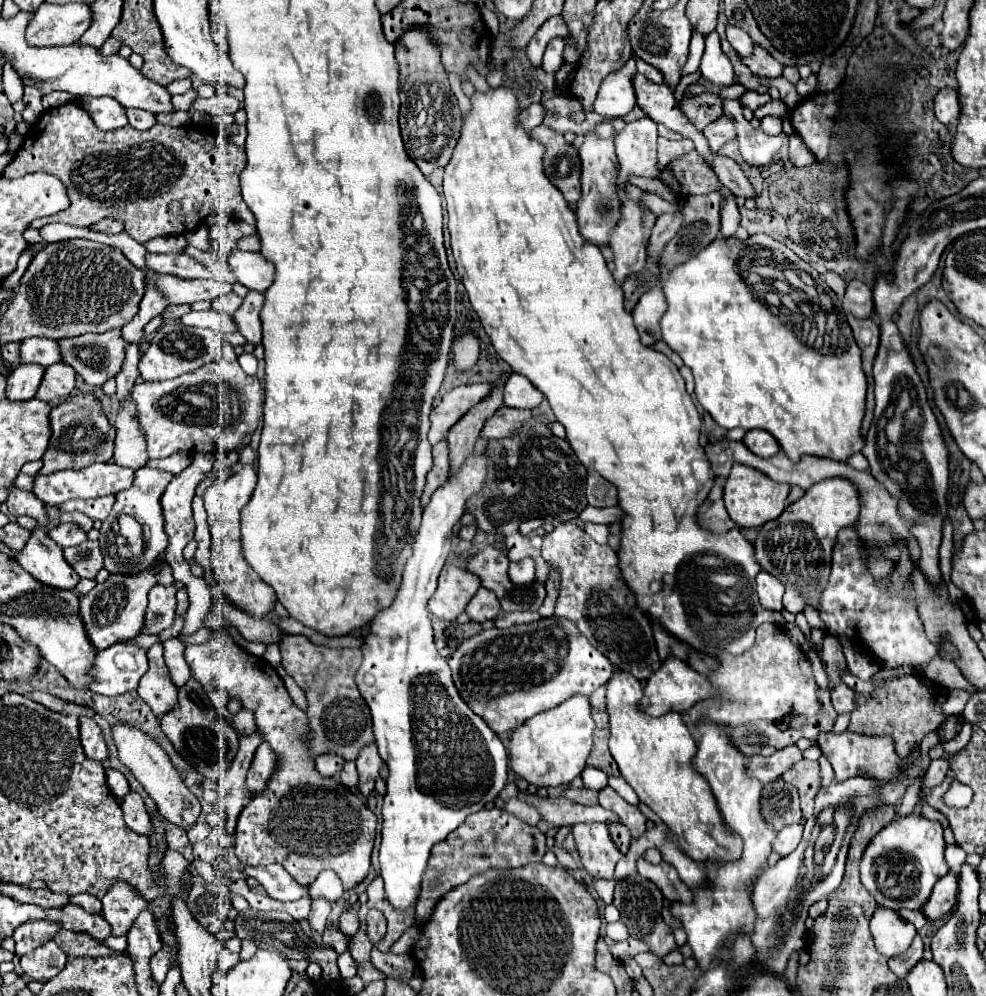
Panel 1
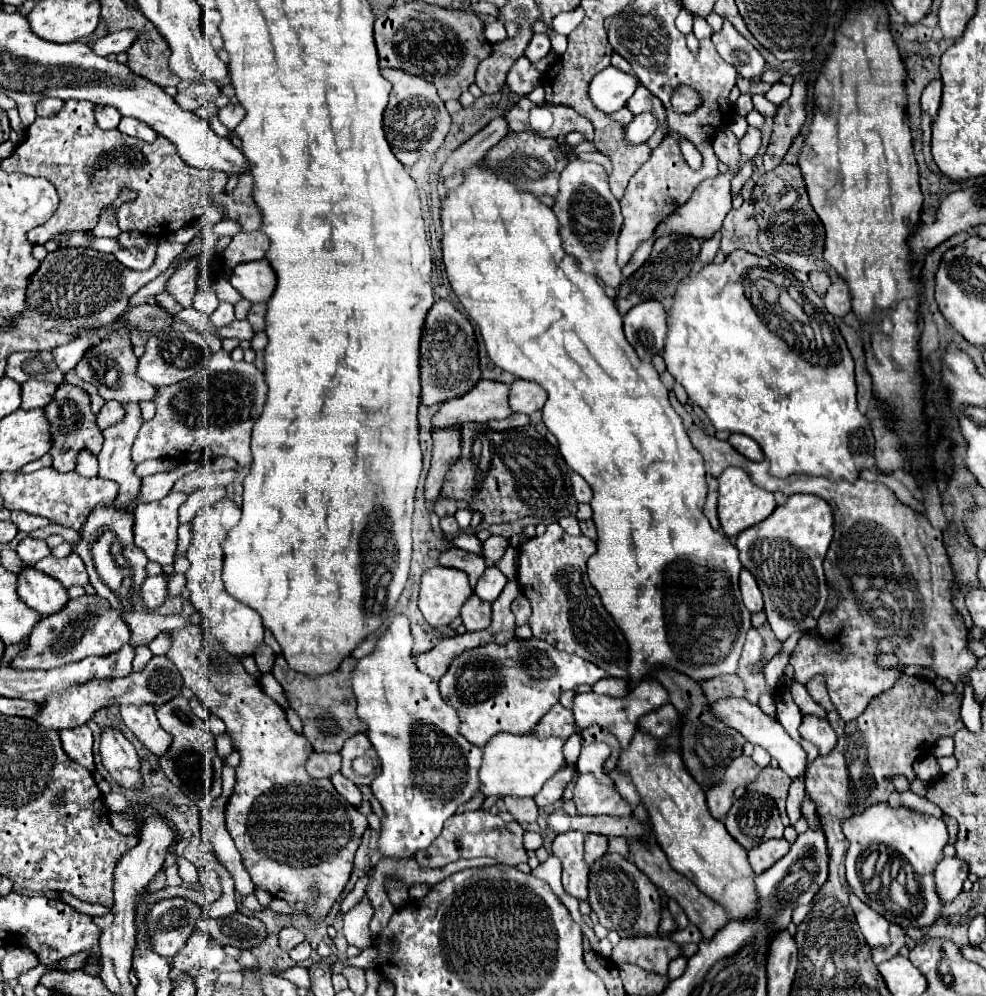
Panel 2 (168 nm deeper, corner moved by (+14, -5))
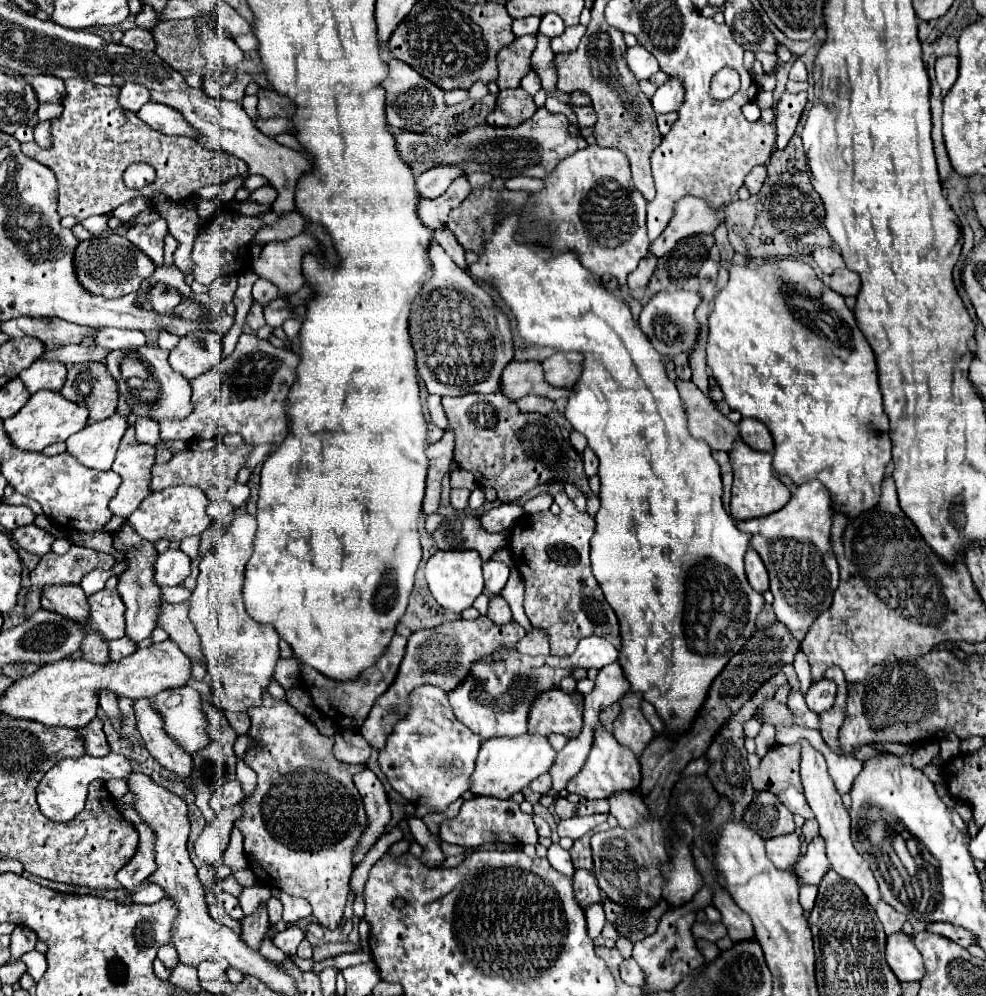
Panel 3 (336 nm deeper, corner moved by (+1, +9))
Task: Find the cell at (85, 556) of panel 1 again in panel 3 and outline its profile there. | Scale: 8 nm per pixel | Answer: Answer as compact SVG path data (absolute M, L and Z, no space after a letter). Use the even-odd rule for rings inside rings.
M71 546L67 554L49 552L41 558L37 568L31 572L31 588L27 594L27 616L39 608L41 588L45 584L79 584L85 574L95 568L111 570L117 560L111 554L97 552L85 546Z

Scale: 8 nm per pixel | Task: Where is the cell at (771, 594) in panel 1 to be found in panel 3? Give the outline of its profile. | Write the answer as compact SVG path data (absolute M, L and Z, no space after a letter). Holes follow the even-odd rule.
M749 548L749 552L745 554L745 572L747 572L747 580L749 584L757 590L757 592L767 592L769 590L769 576L767 570L763 566L761 556Z

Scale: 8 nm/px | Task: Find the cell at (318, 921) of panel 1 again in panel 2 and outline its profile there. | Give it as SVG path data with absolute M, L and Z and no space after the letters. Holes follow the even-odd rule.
M284 928L284 930L280 930L280 934L278 934L278 946L282 948L282 950L286 950L286 952L290 952L296 944L300 944L304 940L304 934L300 932L300 930L296 930L296 928Z

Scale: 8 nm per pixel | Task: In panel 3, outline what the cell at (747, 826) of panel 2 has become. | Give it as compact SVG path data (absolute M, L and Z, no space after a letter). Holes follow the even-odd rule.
M769 790L755 792L753 802L743 812L743 822L765 840L795 832L793 814Z

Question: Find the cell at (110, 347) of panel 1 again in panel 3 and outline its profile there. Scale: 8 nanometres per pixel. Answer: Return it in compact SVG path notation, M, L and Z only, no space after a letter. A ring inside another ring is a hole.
M141 346L135 352L135 358L139 362L139 376L131 376L131 386L127 378L121 372L121 362L125 358L125 350L113 350L107 354L107 368L111 376L117 380L121 394L127 398L127 404L131 406L133 414L137 416L149 416L153 420L163 420L163 418L179 418L187 416L191 412L191 386L189 380L183 378L179 372L173 372L171 364L167 362L167 350L161 350L159 346Z

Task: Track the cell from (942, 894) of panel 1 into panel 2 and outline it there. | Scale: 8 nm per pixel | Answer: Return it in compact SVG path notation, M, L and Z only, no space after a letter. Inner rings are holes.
M944 858L936 870L936 890L940 894L940 900L944 904L952 902L960 892L962 892L962 884L968 878L968 864L960 862L960 858Z

